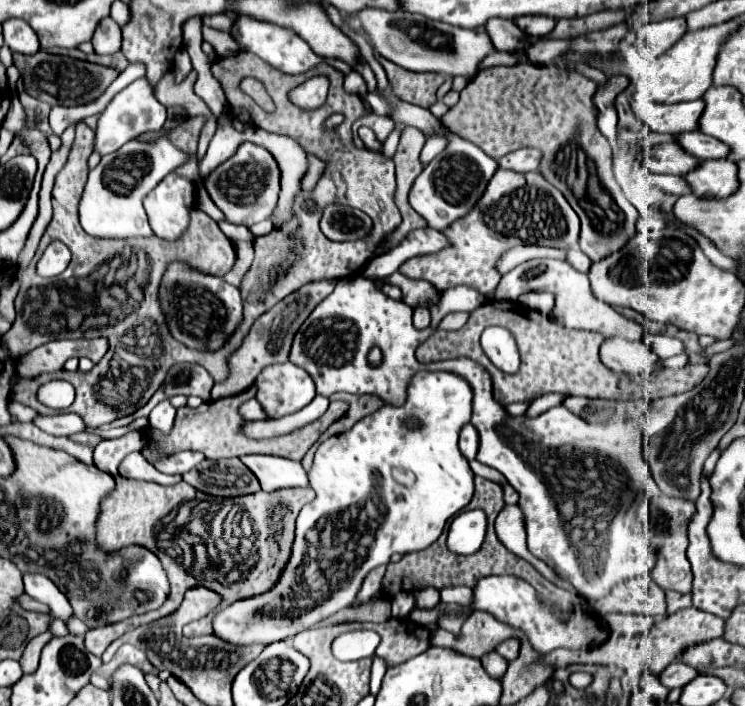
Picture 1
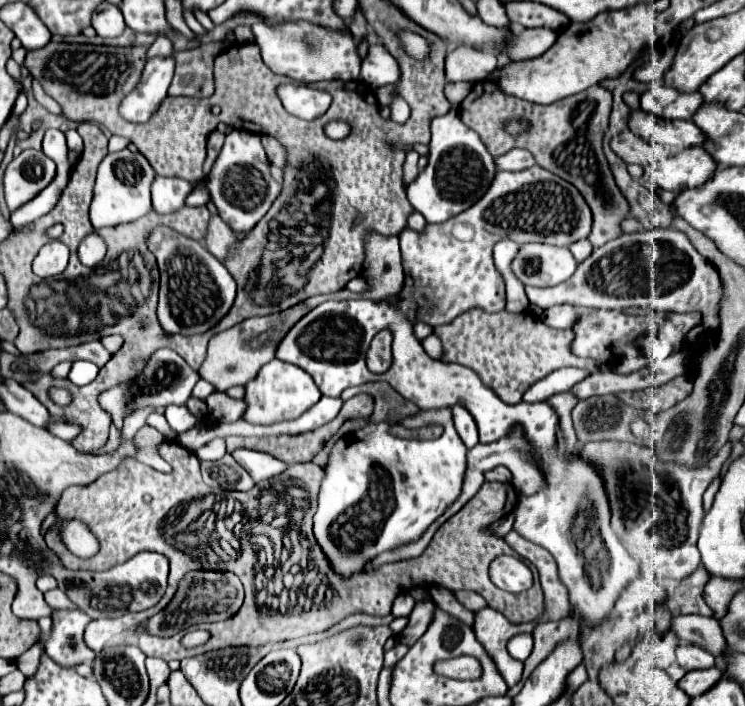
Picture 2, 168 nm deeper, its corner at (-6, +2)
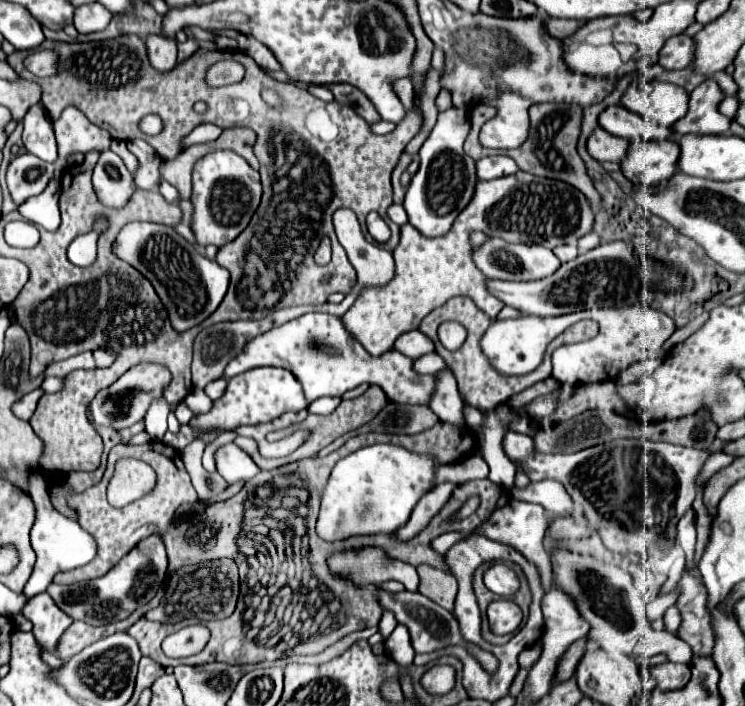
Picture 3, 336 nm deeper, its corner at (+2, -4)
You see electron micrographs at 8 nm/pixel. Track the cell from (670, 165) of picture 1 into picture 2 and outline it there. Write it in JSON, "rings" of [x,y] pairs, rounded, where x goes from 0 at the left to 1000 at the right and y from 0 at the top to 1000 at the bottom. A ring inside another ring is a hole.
{"rings":[[[839,183],[831,191],[826,191],[817,205],[826,214],[826,220],[831,220],[839,231],[855,231],[855,234],[882,231],[882,228],[887,228],[887,225],[901,220],[898,214],[887,211],[885,205],[871,203],[871,200],[855,194],[844,183]]]}

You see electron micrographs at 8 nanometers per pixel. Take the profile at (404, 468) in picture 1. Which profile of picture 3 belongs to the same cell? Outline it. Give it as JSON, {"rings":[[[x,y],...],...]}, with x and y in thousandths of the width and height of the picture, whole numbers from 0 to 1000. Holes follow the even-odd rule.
{"rings":[[[498,630],[460,647],[442,676],[431,701],[426,758],[436,766],[460,766],[471,758],[530,755],[541,746],[557,715],[584,687],[589,653],[533,630]]]}

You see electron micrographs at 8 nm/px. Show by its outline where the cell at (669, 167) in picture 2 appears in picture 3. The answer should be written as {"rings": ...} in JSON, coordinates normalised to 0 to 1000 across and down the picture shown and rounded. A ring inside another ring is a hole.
{"rings":[[[903,197],[898,203],[852,203],[834,231],[834,239],[839,239],[839,251],[852,262],[885,262],[906,248],[911,220],[911,203]]]}

